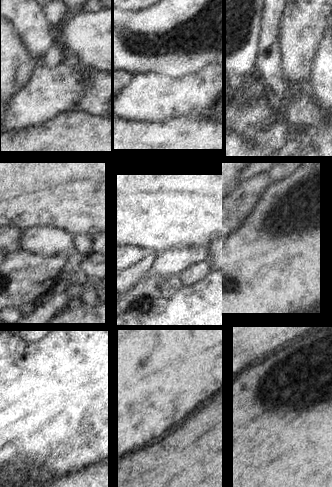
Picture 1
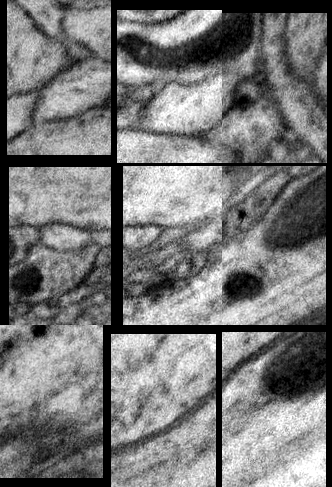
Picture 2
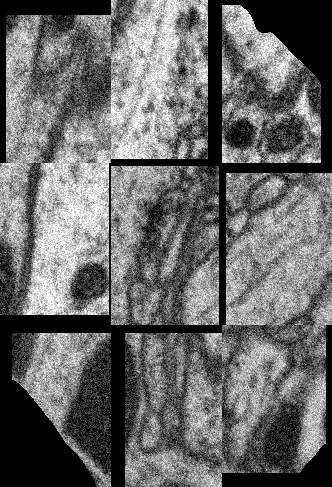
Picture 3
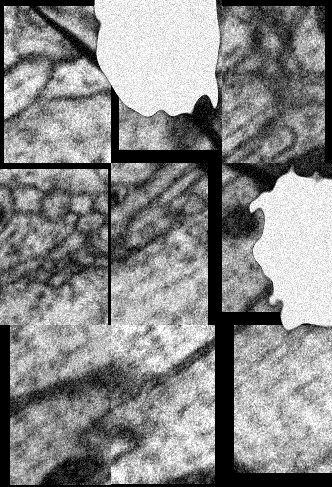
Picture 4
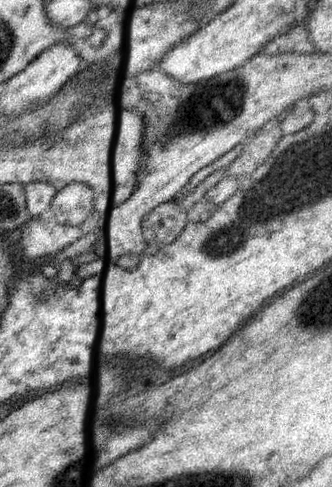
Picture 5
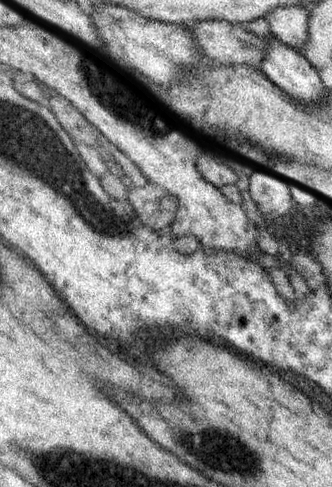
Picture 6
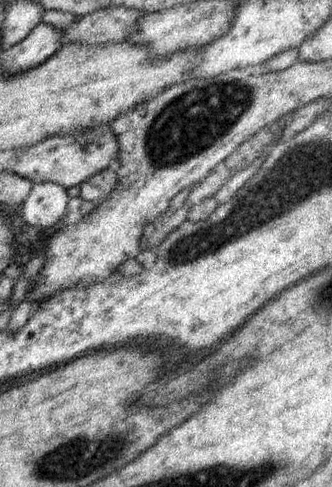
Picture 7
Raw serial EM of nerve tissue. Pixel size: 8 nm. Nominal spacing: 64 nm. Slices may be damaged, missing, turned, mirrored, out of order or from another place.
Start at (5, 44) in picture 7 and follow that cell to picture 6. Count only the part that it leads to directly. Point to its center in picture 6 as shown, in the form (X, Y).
(291, 26)

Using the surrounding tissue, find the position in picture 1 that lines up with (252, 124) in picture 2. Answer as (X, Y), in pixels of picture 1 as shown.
(249, 115)

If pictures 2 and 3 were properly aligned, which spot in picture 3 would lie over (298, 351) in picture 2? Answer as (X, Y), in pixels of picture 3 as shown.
(2, 280)

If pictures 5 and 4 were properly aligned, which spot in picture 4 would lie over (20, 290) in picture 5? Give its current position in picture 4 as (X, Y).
(0, 296)

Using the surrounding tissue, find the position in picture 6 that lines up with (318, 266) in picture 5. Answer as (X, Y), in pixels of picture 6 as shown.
(0, 237)

